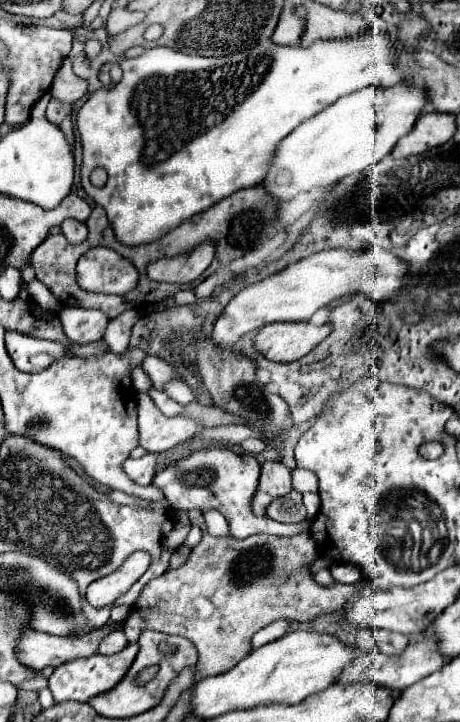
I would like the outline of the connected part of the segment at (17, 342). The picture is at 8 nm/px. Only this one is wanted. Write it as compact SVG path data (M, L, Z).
M6 332L6 350L14 366L22 372L40 372L52 362L70 356L68 350L64 350L64 344L44 342L16 332Z

